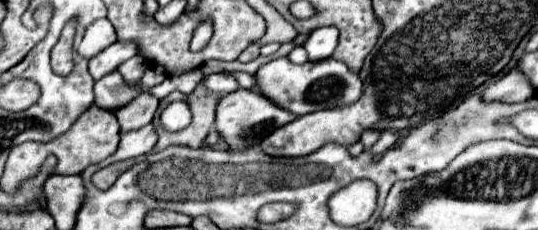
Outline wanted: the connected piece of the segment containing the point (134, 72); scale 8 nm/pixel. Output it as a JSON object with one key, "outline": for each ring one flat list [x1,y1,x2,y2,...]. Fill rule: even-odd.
{"outline":[[133,56,133,58,129,58,127,62,123,62,117,70,119,70,119,74,125,78,127,84,139,86,139,80,143,78,143,74,145,74,145,70,147,70,147,64,149,64,149,62,147,62,143,56]]}

